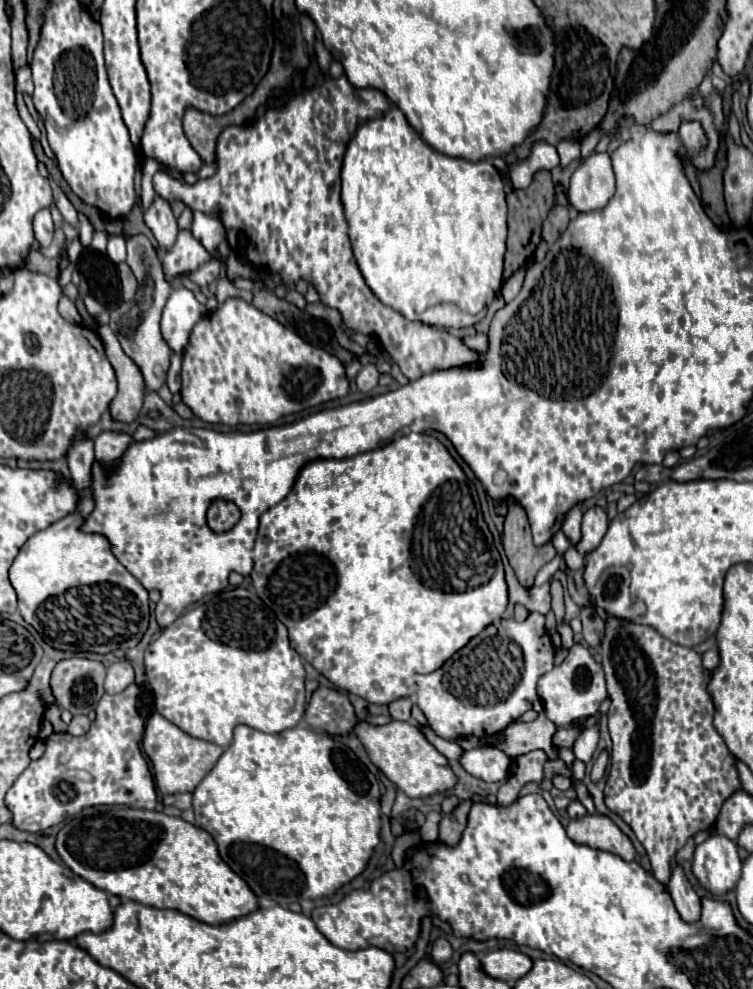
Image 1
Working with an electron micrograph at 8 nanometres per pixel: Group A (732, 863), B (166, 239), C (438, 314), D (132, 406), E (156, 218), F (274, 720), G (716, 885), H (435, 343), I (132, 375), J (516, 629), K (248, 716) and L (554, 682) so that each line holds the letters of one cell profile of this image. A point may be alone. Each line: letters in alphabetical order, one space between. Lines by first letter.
A G
B E
C
D I
F K
H
J
L

